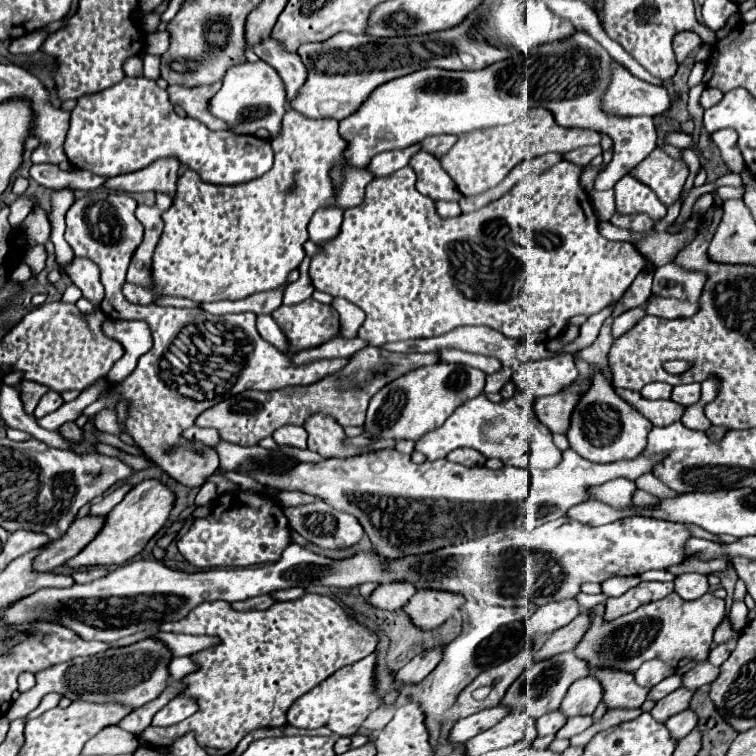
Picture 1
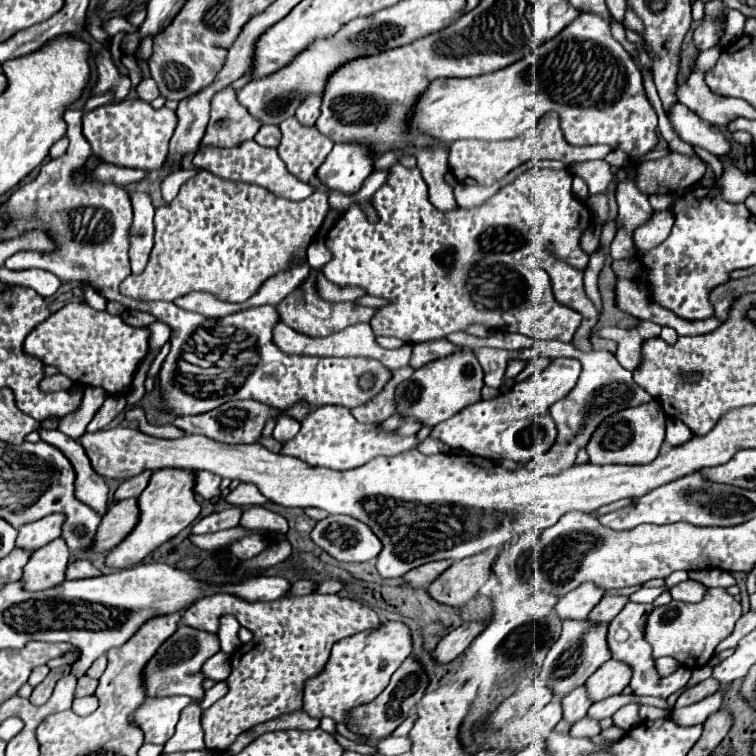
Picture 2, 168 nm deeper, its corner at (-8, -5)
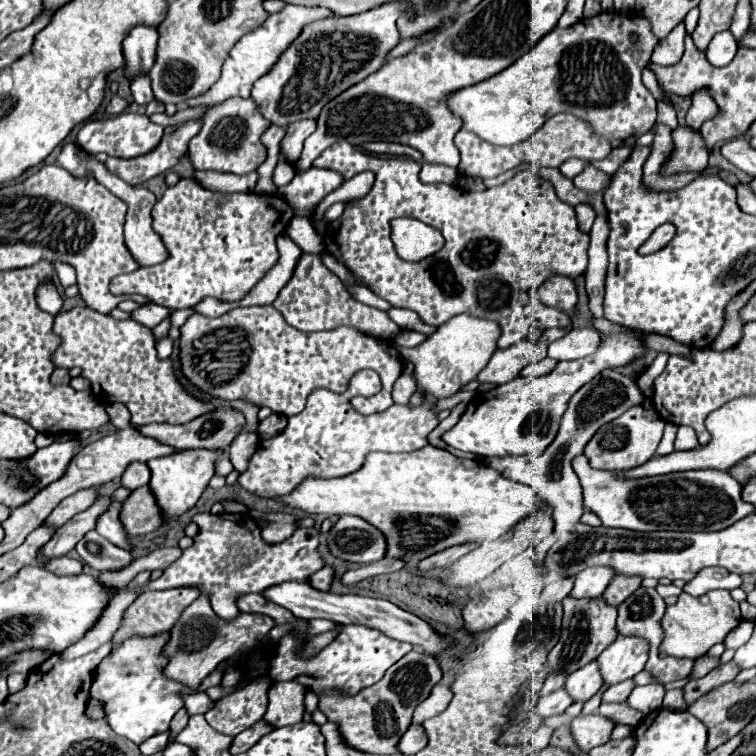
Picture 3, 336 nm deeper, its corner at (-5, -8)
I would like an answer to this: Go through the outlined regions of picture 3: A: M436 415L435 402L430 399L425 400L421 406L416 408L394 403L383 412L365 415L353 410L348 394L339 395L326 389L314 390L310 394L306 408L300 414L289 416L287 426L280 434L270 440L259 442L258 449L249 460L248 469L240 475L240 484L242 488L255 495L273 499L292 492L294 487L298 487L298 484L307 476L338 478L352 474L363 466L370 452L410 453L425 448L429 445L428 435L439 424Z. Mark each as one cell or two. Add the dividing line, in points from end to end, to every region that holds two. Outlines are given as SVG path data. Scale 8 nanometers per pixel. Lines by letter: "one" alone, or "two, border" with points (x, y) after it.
A: one

